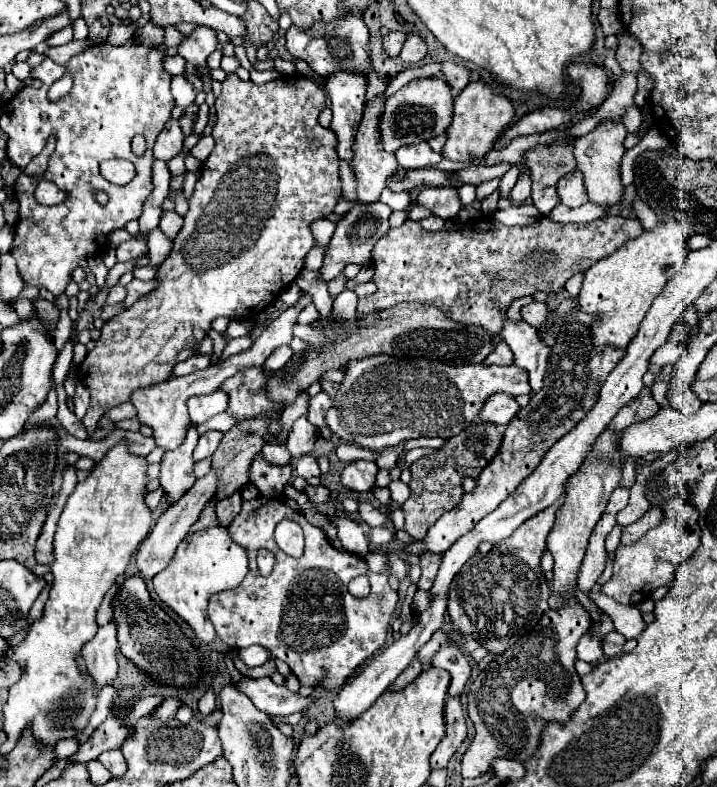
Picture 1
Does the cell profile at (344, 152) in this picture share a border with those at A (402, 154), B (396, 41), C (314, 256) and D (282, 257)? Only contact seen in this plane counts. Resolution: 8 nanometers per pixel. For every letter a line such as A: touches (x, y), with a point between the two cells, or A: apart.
A: apart
B: apart
C: apart
D: touches (336, 143)

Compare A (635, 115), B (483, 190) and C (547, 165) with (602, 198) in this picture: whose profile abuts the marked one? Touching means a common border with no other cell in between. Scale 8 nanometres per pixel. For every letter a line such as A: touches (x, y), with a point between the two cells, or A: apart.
A: touches (624, 124)
B: apart
C: touches (574, 157)

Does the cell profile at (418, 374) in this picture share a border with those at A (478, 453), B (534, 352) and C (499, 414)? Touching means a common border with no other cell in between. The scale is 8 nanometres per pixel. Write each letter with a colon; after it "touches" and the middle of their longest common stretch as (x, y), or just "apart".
A: touches (460, 433)
B: touches (525, 373)
C: touches (488, 397)

